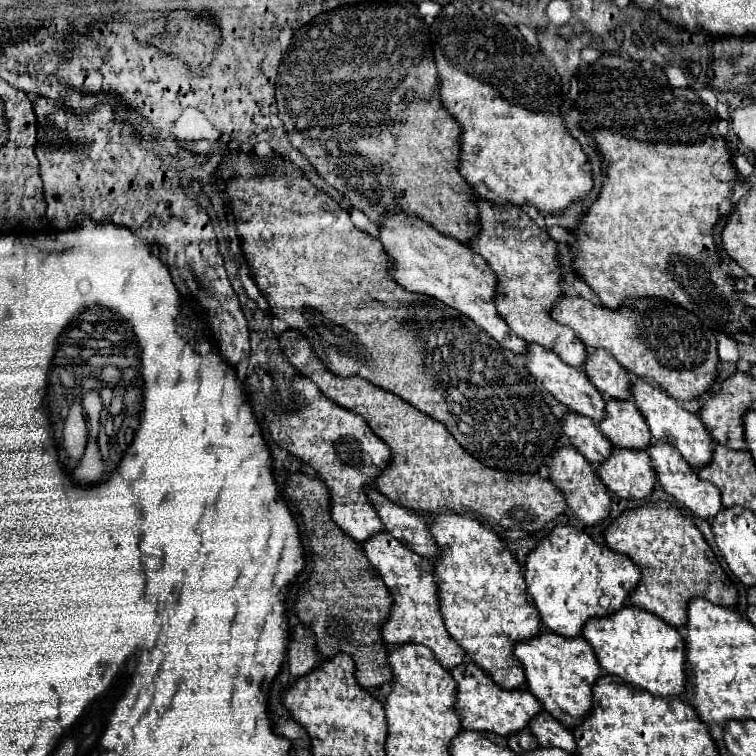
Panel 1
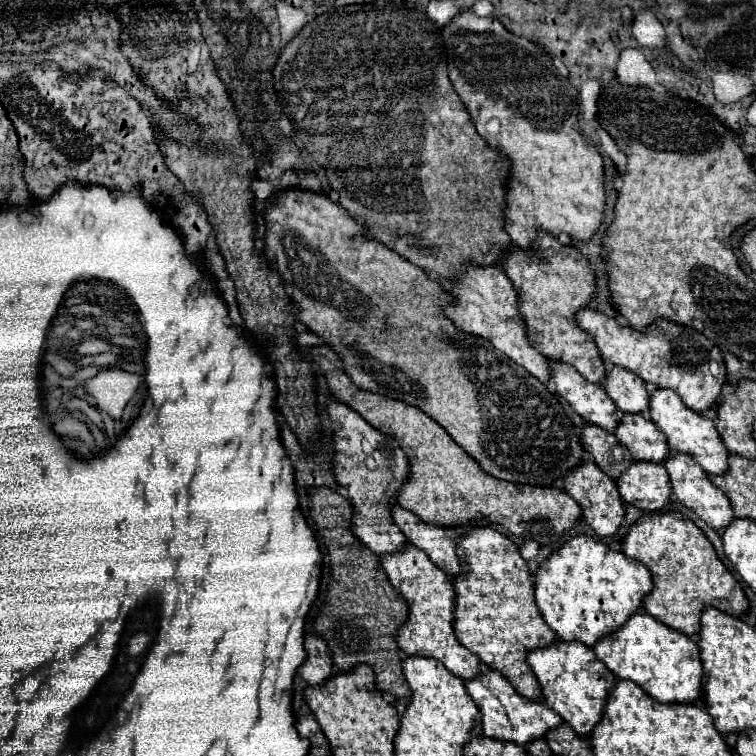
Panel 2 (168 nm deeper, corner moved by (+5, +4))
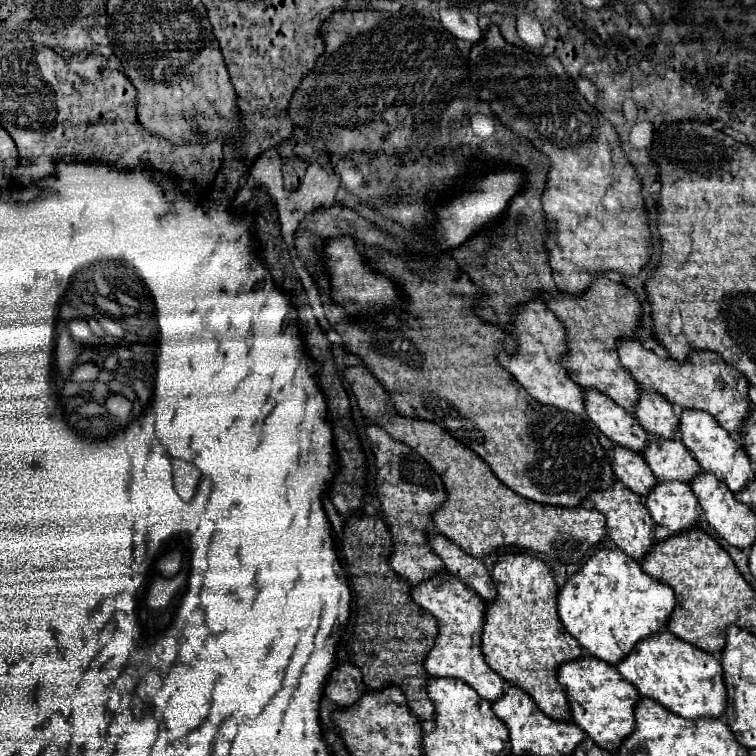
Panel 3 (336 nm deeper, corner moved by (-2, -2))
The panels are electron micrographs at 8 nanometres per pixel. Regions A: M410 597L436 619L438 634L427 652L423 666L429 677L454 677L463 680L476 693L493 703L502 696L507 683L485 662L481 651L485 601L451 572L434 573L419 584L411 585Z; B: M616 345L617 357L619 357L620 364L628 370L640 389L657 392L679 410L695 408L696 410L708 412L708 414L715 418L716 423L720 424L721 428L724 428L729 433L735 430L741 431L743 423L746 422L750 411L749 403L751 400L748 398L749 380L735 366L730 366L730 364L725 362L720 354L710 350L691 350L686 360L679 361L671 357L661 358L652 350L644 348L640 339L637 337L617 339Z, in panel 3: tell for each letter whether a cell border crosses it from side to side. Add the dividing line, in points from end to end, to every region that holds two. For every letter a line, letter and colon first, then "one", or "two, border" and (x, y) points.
A: one
B: one

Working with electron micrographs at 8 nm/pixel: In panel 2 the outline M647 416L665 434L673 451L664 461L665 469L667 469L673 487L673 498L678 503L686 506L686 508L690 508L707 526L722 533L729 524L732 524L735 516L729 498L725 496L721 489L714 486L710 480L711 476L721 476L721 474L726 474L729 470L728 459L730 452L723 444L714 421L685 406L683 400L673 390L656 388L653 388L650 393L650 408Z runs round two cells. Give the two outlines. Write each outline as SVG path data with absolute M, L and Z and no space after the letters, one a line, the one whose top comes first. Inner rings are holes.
M653 388L650 393L649 419L665 434L673 452L689 454L710 476L721 476L729 470L729 449L723 444L713 420L685 406L676 392Z
M673 452L664 461L664 465L673 487L673 498L678 503L690 508L707 526L720 533L726 530L729 524L732 524L735 516L729 498L721 489L714 486L710 480L711 476L707 475L707 472L703 470L700 464L697 464L694 458L689 454Z

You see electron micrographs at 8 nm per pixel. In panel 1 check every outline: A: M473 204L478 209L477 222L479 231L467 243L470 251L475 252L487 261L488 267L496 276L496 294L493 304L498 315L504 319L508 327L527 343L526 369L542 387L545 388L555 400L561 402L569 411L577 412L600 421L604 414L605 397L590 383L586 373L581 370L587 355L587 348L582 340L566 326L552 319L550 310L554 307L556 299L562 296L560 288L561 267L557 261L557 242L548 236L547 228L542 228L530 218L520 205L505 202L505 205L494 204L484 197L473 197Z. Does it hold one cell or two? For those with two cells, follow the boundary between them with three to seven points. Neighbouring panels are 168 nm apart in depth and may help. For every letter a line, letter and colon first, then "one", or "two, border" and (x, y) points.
A: two, border (527, 343), (535, 341), (553, 351), (566, 363), (579, 368)

